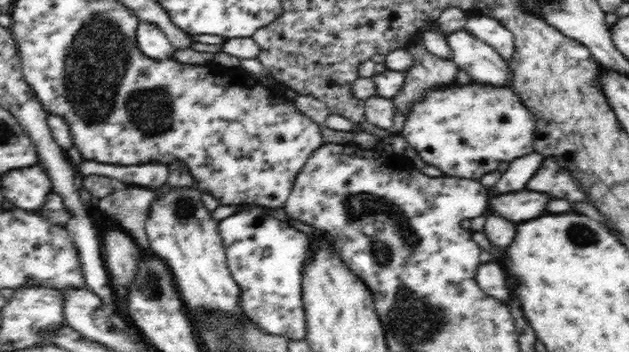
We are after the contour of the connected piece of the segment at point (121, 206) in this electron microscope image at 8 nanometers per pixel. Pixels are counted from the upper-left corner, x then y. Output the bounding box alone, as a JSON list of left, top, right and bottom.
[97,185,160,249]

